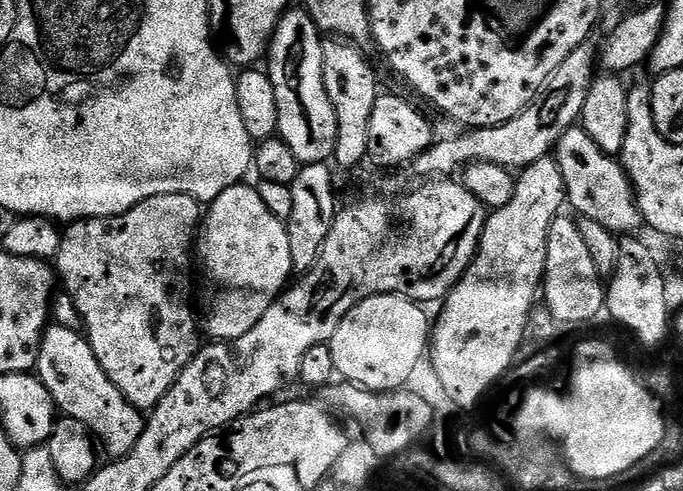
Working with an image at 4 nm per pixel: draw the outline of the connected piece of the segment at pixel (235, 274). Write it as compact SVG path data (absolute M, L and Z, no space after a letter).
M248 182L235 184L222 190L222 194L211 200L203 213L198 260L204 263L204 280L208 283L208 313L202 316L203 331L208 331L213 341L234 342L250 331L262 314L266 314L277 296L285 291L288 276L293 275L288 225L270 214L266 202L262 202L262 194L258 194L255 186L251 183L248 185Z

